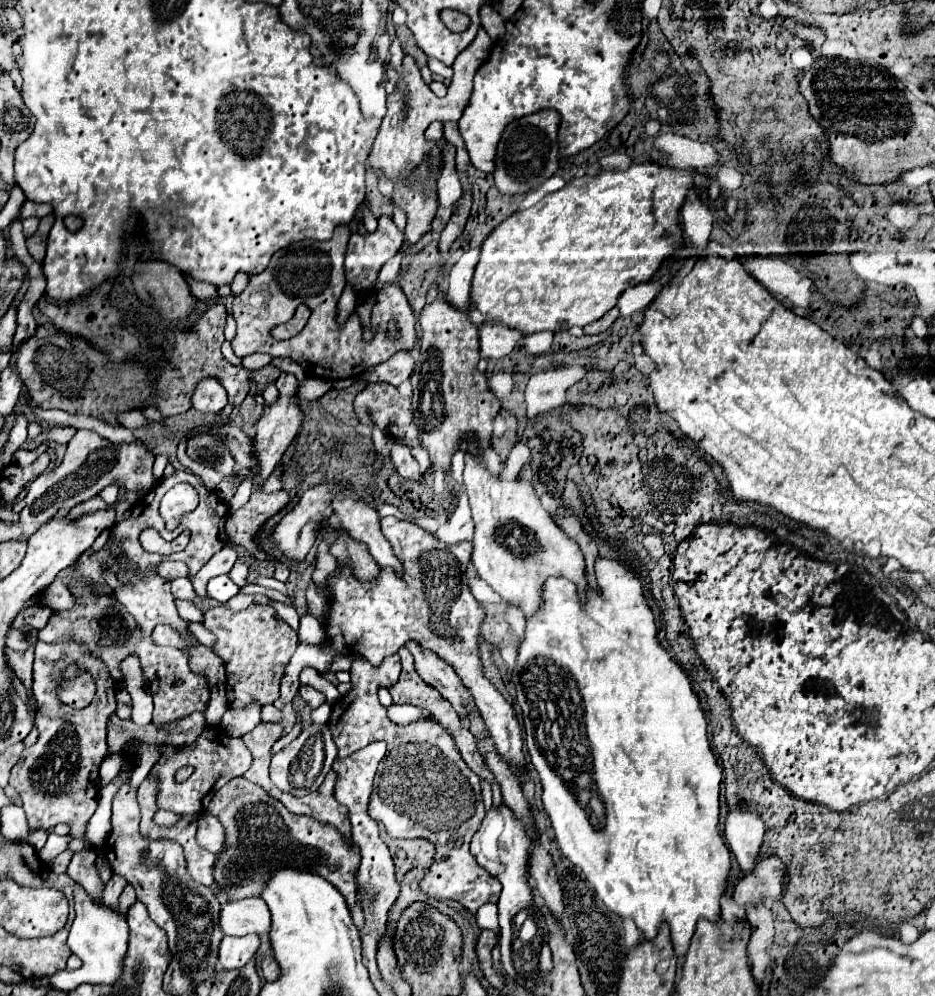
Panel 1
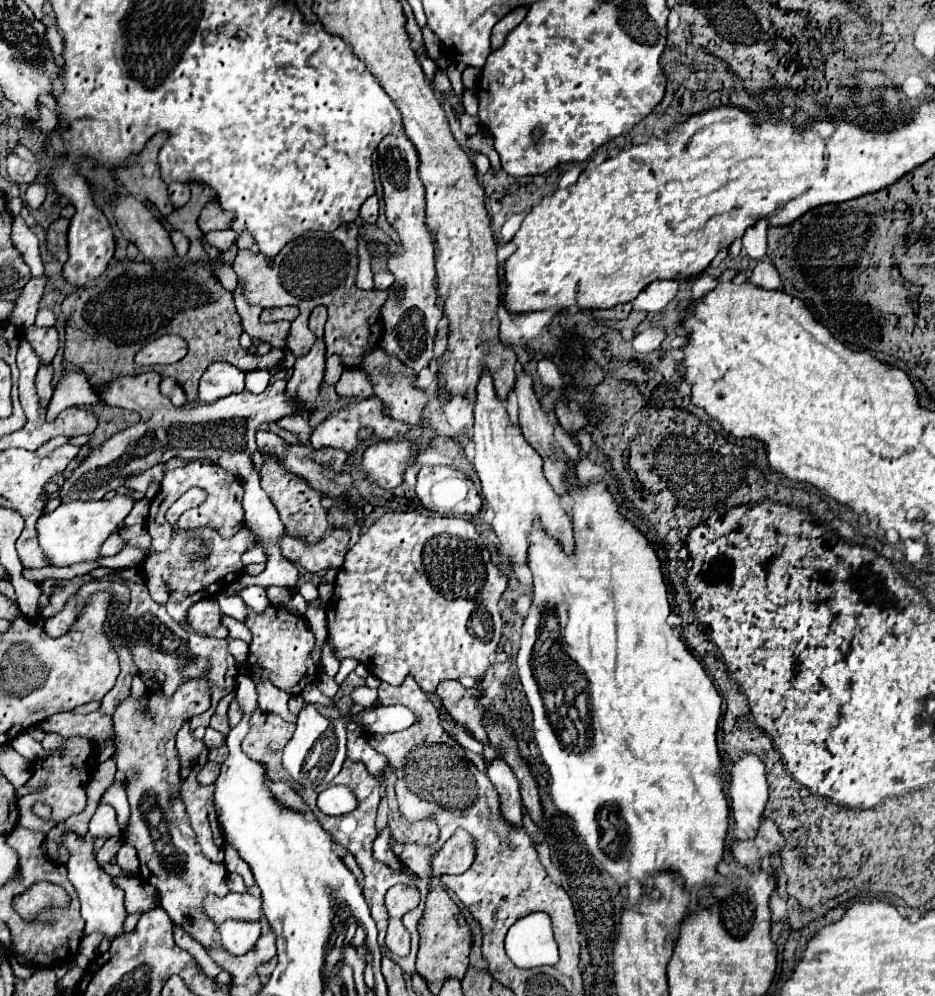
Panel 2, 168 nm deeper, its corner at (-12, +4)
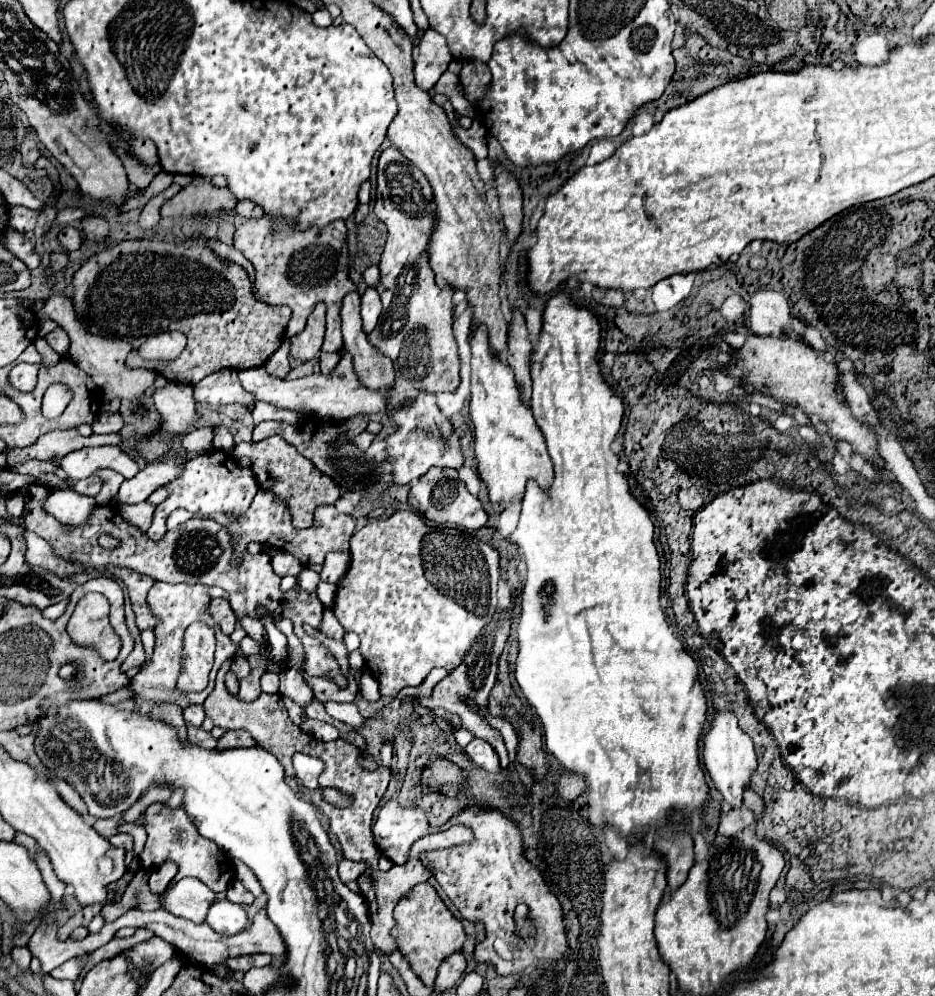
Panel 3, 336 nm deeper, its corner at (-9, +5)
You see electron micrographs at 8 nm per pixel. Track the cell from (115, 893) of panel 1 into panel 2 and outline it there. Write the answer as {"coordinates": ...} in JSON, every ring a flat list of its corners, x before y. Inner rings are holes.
{"coordinates":[[123,844,123,846,119,848,119,852,117,852,117,864,119,864,123,870,127,870,127,872,131,872,131,874,137,876,137,872,139,872,139,862,137,862,135,848,129,846,129,844]]}

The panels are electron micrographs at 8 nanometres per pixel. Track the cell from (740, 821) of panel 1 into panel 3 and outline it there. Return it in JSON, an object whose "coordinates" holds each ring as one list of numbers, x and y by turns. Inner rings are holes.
{"coordinates":[[716,713,712,727,704,737,704,765,724,801,732,809,738,809,742,805,744,791,750,789,750,779,758,767,758,757,752,739,738,727,738,721,732,713]]}

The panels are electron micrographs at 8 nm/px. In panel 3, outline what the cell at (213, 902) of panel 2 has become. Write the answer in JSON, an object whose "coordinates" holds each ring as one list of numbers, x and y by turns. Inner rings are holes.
{"coordinates":[[190,877,180,879,172,889,162,893,166,911,194,923,204,923,206,913,216,899,218,895,208,885,202,885,202,881]]}

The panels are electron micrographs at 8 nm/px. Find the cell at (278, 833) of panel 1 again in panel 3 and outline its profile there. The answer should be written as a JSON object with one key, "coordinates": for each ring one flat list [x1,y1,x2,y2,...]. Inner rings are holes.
{"coordinates":[[342,859,340,865,338,865,338,873,340,873,340,879,344,883,356,881,362,871,364,871,364,865,362,863,356,863,356,861,350,861,350,859]]}

